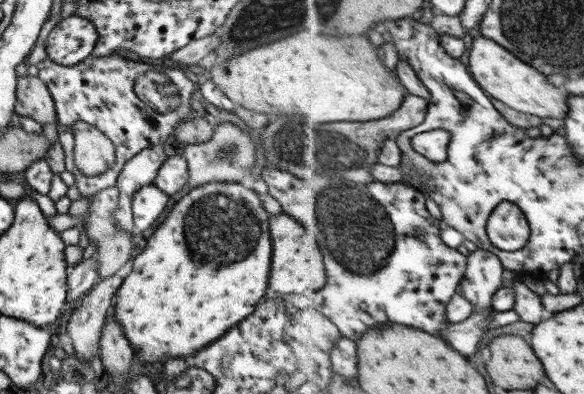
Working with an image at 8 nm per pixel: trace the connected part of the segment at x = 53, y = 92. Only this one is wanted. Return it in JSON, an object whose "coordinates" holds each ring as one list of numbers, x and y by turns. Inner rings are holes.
{"coordinates":[[121,53,106,57,88,57,82,61,64,66,45,58,35,64,38,73,36,77,44,82,53,100,54,114,56,115,57,143,63,151,65,171,74,176,74,187,78,189,81,196,91,197,98,190,115,185,118,173,140,150,147,149,152,145,161,145,168,136,174,132,178,123,186,119,189,112,189,99,196,85,184,75,178,67,160,67,152,65,146,60,133,61,122,57],[146,71,162,71,168,76,170,83,177,88,180,96,180,105,169,114,158,114,145,105,136,97,132,90,134,80],[75,122,88,123,96,127,114,147,115,163,105,173,93,177,81,175,73,163,73,132,71,126]]}

